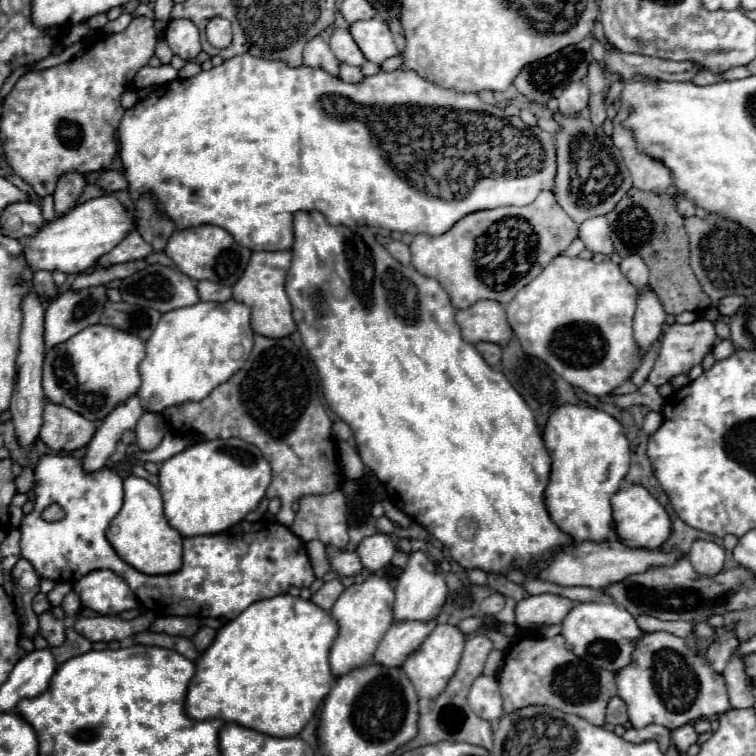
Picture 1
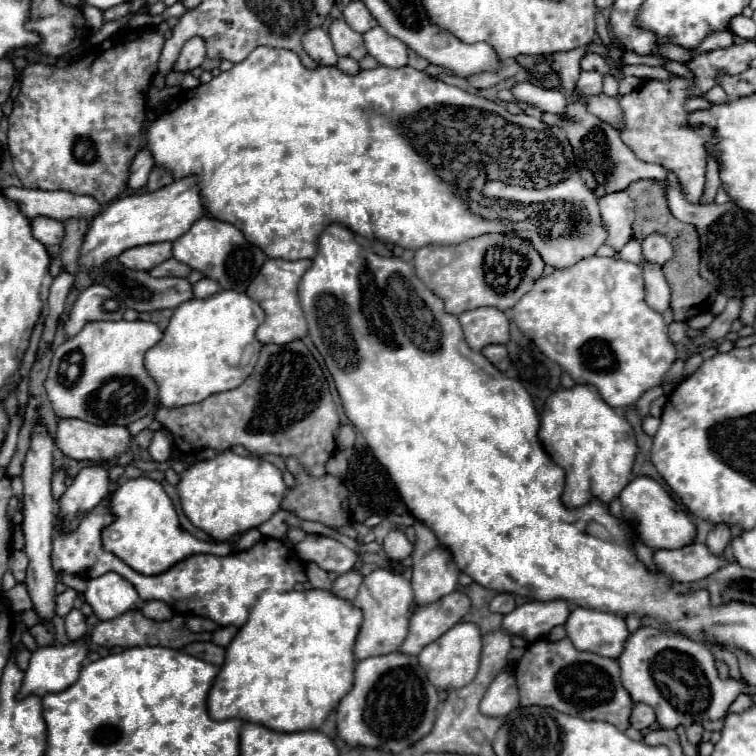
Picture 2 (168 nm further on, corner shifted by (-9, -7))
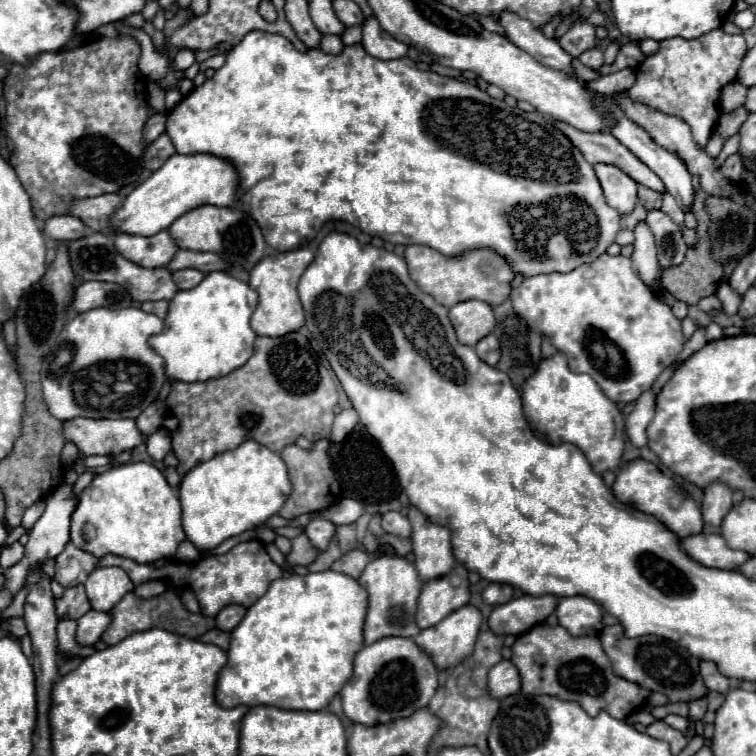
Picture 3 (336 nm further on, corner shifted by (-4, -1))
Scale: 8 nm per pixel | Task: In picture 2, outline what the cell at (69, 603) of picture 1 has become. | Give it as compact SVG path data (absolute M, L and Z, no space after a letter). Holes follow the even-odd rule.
M71 610L65 616L65 632L67 632L69 640L79 640L87 634L87 620L81 614L81 610Z

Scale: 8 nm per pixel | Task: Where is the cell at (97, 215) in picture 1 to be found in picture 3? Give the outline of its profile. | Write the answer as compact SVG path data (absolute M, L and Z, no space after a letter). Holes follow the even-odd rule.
M174 154L166 160L166 164L156 170L148 180L138 184L122 202L120 208L110 216L110 226L114 234L136 234L136 236L152 236L160 230L168 230L180 214L194 210L196 206L212 204L212 206L238 206L236 198L238 174L236 170L222 158L212 154Z

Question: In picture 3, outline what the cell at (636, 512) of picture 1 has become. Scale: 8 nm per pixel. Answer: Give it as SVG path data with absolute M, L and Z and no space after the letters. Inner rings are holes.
M638 458L638 460L630 462L628 466L620 468L616 474L616 482L612 486L612 492L622 504L628 504L628 506L632 506L644 514L654 516L656 520L660 520L664 526L668 526L668 530L672 530L680 538L702 532L704 524L702 524L702 514L700 514L698 504L692 498L684 496L674 486L674 480L666 478L652 462Z

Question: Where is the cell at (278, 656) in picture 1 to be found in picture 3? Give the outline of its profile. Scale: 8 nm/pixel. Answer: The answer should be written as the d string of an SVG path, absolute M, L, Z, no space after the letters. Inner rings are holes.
M310 572L306 576L278 578L268 592L256 600L242 622L232 630L228 662L220 670L216 702L222 708L234 706L288 706L288 710L324 710L352 676L354 654L362 644L362 626L368 608L368 594L360 584L340 572Z

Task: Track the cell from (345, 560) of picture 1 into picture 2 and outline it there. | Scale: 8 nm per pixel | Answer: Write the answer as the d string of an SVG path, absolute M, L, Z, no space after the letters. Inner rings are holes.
M307 534L303 542L295 546L295 552L299 554L301 560L305 562L315 562L323 570L331 570L337 574L345 574L353 570L357 554L349 550L345 544L331 536L321 536L321 534Z

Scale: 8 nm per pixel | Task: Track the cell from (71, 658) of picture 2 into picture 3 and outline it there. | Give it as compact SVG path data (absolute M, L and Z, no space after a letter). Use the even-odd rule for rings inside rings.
M90 610L90 612L86 612L86 616L82 616L78 620L78 624L80 626L78 626L78 632L76 632L76 642L80 646L94 646L100 640L102 632L108 628L110 614L108 612Z

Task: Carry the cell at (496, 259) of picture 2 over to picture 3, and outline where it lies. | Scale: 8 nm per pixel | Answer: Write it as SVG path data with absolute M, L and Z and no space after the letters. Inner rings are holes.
M414 244L414 246L406 246L404 258L408 262L410 276L420 286L420 290L434 296L436 302L440 302L446 308L452 308L454 304L466 302L472 298L484 300L490 306L498 306L504 300L508 300L510 290L512 290L510 284L516 276L510 262L488 248L468 250L460 256L444 256L438 250L432 250L430 246Z

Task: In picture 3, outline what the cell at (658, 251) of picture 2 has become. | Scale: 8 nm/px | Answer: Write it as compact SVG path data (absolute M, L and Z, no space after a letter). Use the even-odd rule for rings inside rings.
M650 210L646 216L646 222L656 238L660 266L664 268L664 266L680 264L688 248L686 242L682 240L680 228L662 210Z

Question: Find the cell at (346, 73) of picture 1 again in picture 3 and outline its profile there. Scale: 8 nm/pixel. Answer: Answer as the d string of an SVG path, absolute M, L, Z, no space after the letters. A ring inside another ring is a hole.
M322 36L322 44L320 50L324 50L326 54L340 54L340 50L344 50L344 44L340 40L340 36Z

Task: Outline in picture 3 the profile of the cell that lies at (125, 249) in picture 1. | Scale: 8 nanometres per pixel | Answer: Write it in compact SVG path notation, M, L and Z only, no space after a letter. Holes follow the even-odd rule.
M162 230L154 236L148 236L148 238L116 234L114 246L124 258L128 258L130 262L136 262L138 266L144 266L144 268L168 266L174 252L178 250L166 230Z

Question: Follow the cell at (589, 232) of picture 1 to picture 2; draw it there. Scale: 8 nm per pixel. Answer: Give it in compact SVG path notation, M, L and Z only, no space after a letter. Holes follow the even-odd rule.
M619 190L611 194L603 194L599 206L601 206L601 216L605 220L605 226L609 230L607 244L619 252L633 236L635 202L629 196L629 190Z

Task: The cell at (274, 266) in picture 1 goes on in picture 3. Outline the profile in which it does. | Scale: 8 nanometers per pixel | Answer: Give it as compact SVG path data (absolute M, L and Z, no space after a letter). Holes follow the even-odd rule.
M304 246L284 254L270 254L252 268L248 284L252 286L252 290L258 292L258 306L252 314L252 330L258 336L284 336L304 326L304 310L300 304L296 286L302 272L312 262L312 258L314 258L314 252Z

